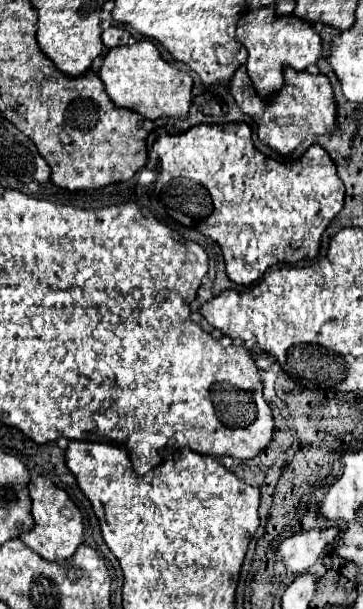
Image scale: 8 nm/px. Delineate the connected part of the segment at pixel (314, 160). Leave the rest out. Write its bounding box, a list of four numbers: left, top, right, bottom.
[153,123,345,285]

